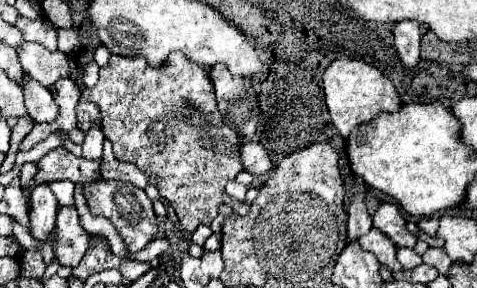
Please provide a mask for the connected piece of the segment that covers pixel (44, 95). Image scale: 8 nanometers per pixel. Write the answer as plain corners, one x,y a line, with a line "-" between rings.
25,74
21,88
27,100
27,112
35,118
35,122
53,122
57,118
59,106
53,102
53,96
45,86

